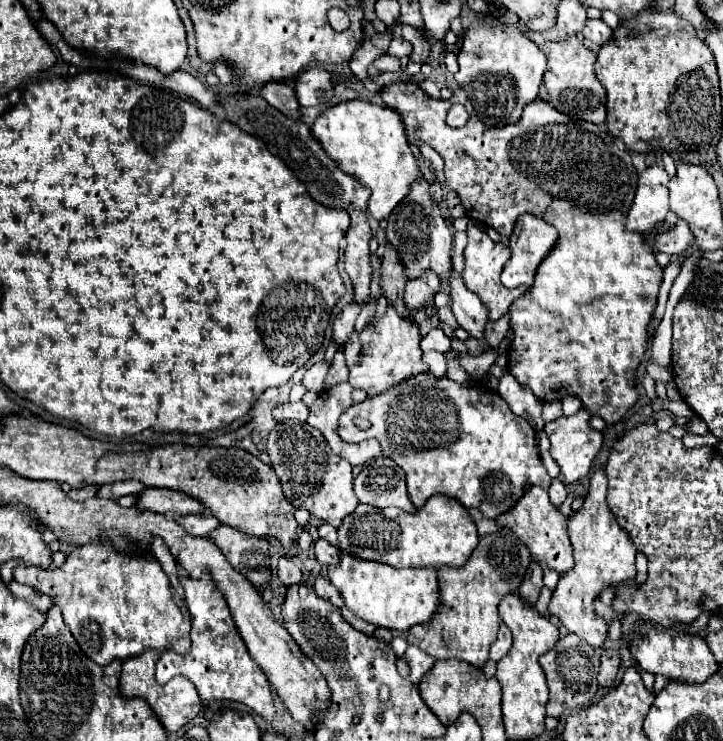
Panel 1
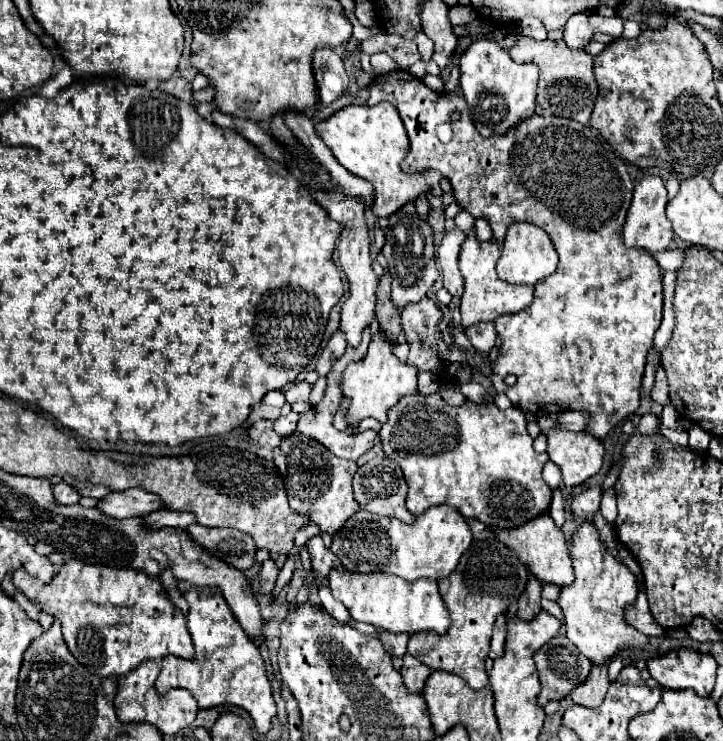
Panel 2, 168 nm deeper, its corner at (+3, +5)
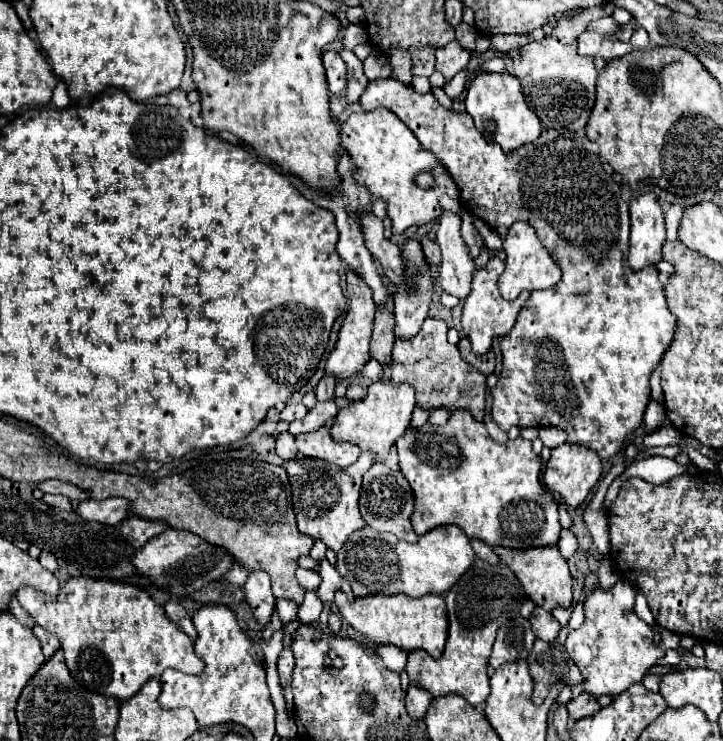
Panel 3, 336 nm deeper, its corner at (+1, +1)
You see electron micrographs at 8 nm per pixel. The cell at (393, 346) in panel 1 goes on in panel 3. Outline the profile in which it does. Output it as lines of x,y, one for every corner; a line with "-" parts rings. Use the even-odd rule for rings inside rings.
379,380
367,388
367,396
363,400
357,400
351,406
339,410
339,414
335,416
337,420
329,432
335,442
357,444
363,452
371,452
375,462
383,462
389,448
405,434
413,408
413,388
405,388
405,384
401,388
393,388
393,382

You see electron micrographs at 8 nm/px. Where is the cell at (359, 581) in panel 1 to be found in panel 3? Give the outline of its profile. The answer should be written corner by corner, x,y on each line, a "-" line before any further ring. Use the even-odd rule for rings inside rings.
337,592
335,606
339,608
339,614
349,622
349,626
371,640
375,646
393,644
405,652
425,650
433,658
439,658
443,654
449,628
443,596
425,596
411,600
409,596
375,594
349,602
343,592

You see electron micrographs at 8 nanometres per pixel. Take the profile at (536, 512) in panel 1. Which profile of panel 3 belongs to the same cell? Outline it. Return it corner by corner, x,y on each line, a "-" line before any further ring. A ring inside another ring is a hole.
495,548
495,554
501,558
501,562
519,578
525,596
533,600
537,606
551,612
555,606
569,608
571,606
571,574
567,568
565,558
559,554
559,550
553,548
529,548
529,550
509,550
509,548

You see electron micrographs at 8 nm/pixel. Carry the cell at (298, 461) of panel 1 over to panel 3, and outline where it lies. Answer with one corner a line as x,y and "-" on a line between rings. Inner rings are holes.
363,452
359,460
347,468
325,464
323,460
289,460
287,474
293,488
293,508
299,524
299,532
315,540
323,540
325,546
333,552
339,552
351,532
361,530
365,522
359,514
359,490
361,476
373,464
369,454

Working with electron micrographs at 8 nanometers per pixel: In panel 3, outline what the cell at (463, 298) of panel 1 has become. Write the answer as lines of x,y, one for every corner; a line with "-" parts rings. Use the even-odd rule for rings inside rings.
443,212
439,230
437,230
437,244
441,248
443,260
439,266
439,284
447,294
457,298
465,298
471,292
471,278
475,272
473,260
469,260
469,252
465,252
465,242
461,240
461,214

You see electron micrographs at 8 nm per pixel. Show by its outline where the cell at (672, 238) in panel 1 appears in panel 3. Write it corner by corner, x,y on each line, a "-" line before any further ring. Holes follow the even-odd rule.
647,192
635,198
629,204
629,214
631,214
631,242
629,242
627,262
633,270
643,270
661,260
661,246
665,242
665,218
653,192

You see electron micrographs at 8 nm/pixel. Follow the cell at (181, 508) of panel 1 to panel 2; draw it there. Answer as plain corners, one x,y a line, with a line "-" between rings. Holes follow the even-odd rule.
127,488
123,492
107,494
97,506
101,512
107,512
107,516
115,516
115,518
141,516
141,518
145,518
151,512
159,510
163,504
157,494
145,492
143,488

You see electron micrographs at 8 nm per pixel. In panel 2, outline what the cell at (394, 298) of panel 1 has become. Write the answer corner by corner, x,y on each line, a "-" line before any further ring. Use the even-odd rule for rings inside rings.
389,272
381,276
379,288
377,288
377,318
379,318
379,328
387,334
387,338
397,342
401,334
401,314
399,314
399,308
391,300
391,274

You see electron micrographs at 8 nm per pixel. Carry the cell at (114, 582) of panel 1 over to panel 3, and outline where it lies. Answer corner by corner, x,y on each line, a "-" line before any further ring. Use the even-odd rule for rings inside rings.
81,575
61,586
57,600
33,588
21,588
17,600
41,628
59,638
69,674
101,696
123,702
137,694
147,680
159,678
165,668
175,668
183,674
203,672
189,636
169,622
163,608
141,588

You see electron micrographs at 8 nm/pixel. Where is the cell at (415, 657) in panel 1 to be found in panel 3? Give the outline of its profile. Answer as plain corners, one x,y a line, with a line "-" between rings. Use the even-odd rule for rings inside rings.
409,688
405,702
407,702
409,716
413,720
419,720
425,716
425,712
431,704
431,696
429,696
429,692
421,692
421,688

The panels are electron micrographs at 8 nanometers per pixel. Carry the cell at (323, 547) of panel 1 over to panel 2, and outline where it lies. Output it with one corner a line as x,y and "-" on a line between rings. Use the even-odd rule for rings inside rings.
313,536
313,538
309,540
309,552
311,552
313,570
317,570
317,572
323,574
323,576
327,576
329,570
333,570
333,568
339,566
337,556
323,544
321,536

